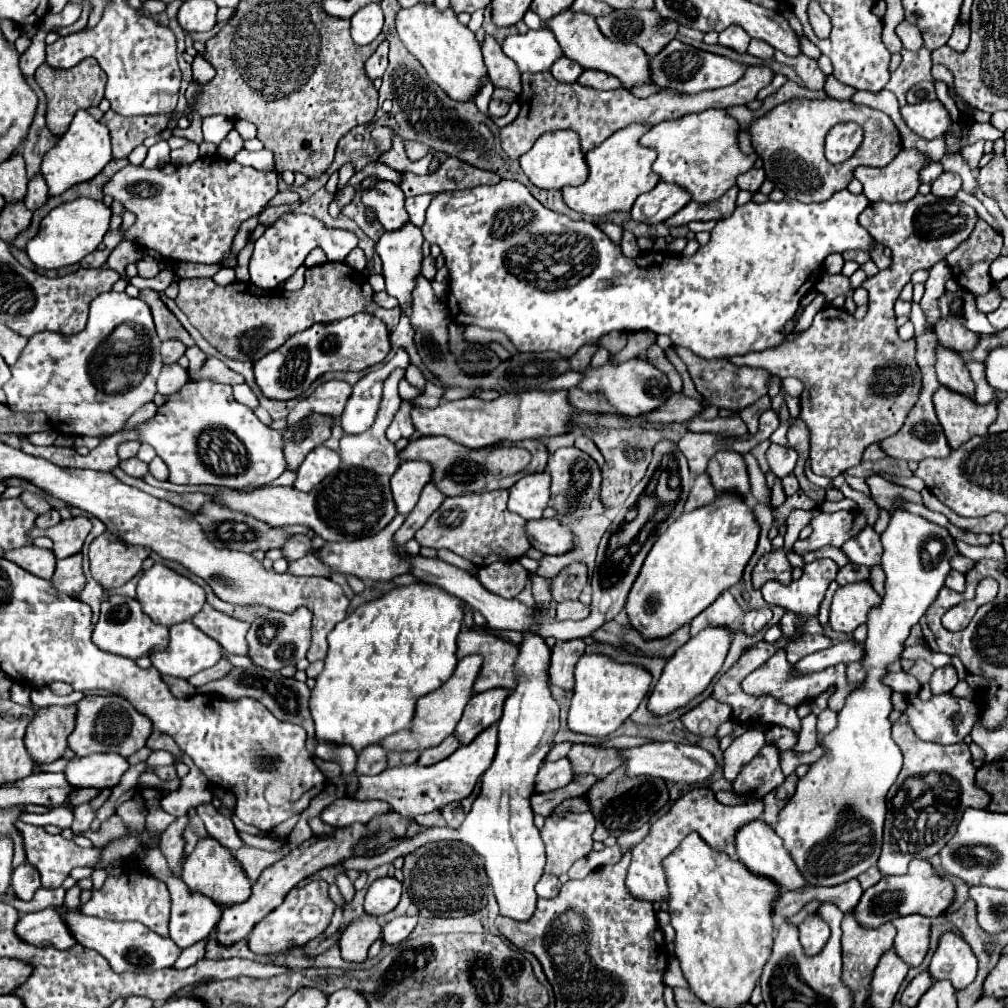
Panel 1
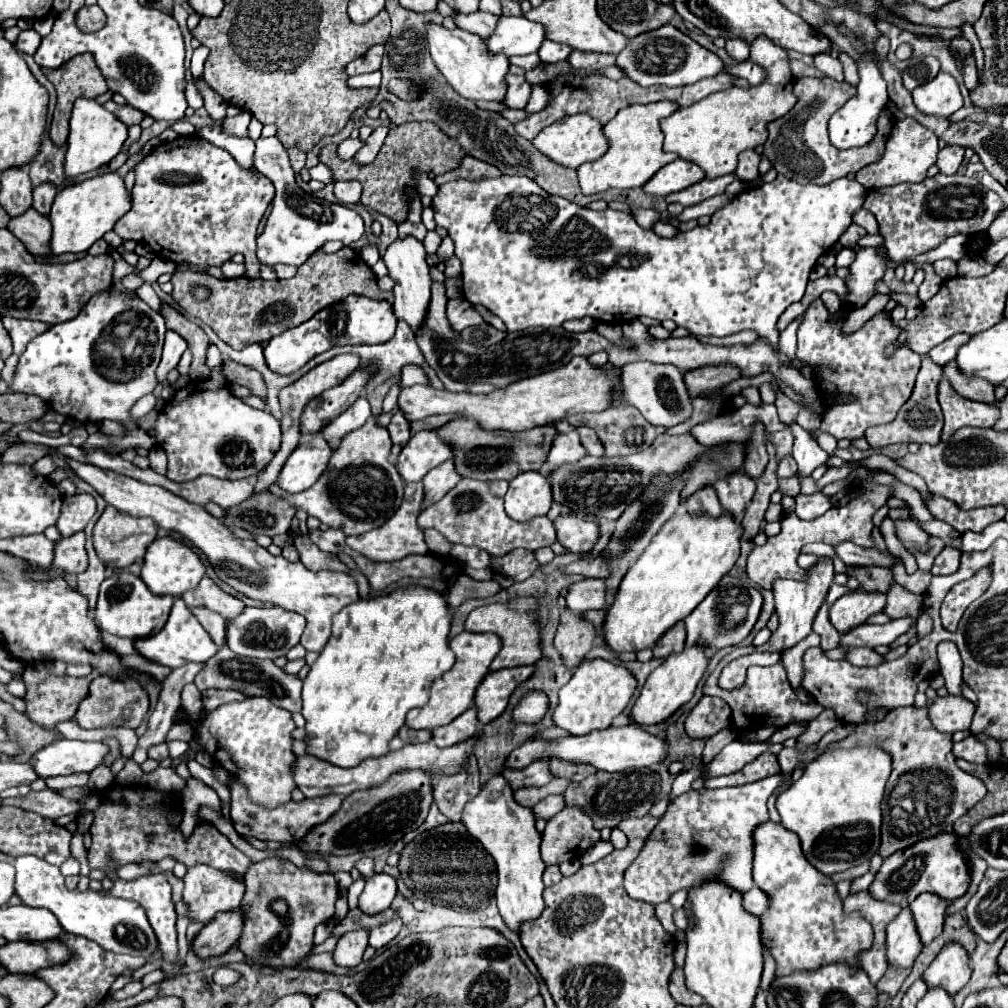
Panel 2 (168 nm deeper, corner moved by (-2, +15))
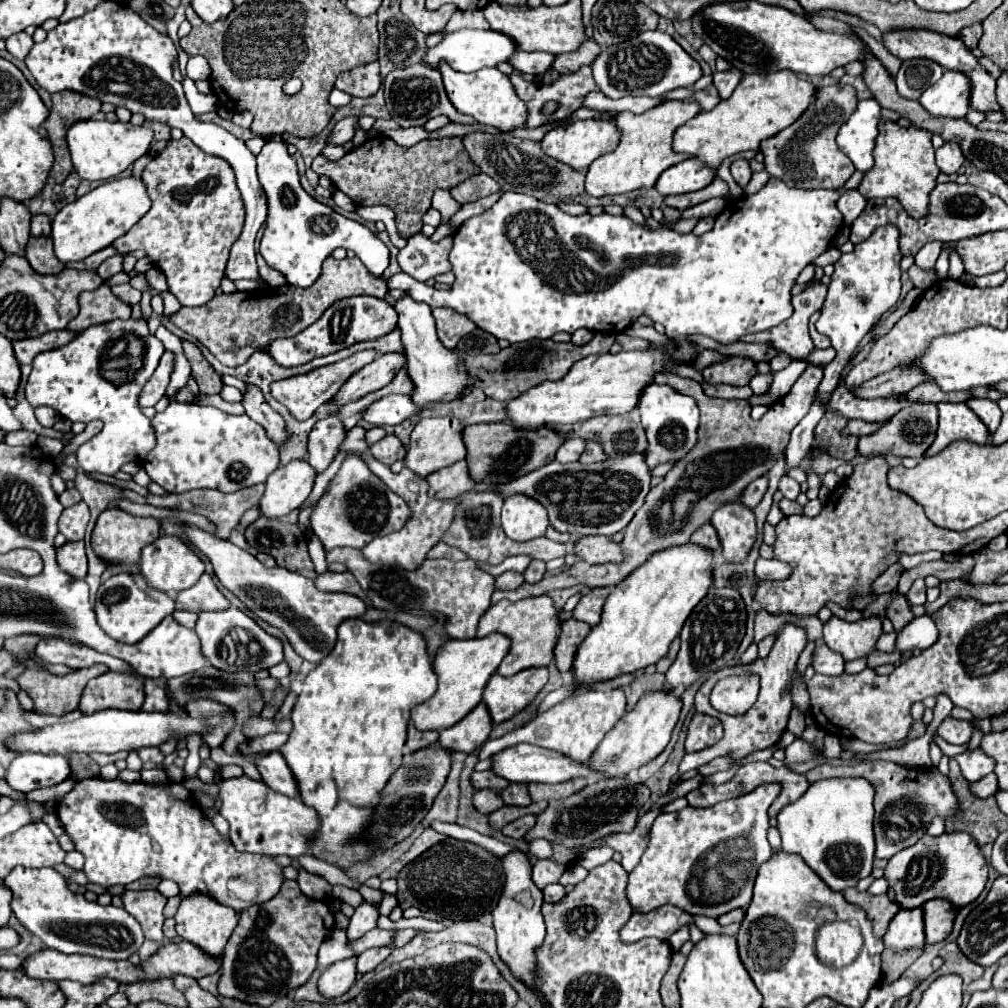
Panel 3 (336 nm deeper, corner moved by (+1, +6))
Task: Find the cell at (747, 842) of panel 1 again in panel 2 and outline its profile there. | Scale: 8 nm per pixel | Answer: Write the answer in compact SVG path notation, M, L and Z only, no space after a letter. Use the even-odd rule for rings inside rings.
M770 820L754 830L754 882L770 896L770 908L760 916L760 920L762 920L764 944L770 946L772 956L778 964L776 968L778 976L790 974L794 970L816 970L822 964L830 964L830 962L856 964L854 956L860 950L870 948L872 926L860 914L850 914L850 916L844 914L842 900L838 898L834 882L828 876L814 870L810 862L806 862L798 836L794 836L794 832Z

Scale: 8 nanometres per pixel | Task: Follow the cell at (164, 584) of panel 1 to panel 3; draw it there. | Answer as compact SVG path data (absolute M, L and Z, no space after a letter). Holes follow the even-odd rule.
M161 535L159 539L155 539L153 543L149 543L147 547L141 549L141 573L145 575L145 579L149 581L151 587L165 591L165 593L179 593L191 585L195 585L201 577L201 573L205 571L203 561L195 555L193 549L189 549L179 537L175 535Z

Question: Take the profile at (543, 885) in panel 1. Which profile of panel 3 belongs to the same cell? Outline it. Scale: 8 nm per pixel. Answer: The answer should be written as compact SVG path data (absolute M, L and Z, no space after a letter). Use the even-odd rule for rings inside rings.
M553 883L553 885L547 885L543 889L543 895L545 895L545 901L547 903L553 903L553 901L561 901L567 893L565 893L565 887L559 885L559 883Z

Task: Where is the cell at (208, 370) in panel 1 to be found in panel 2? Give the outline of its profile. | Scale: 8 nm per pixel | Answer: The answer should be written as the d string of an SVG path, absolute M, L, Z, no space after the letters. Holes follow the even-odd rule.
M224 360L222 364L222 374L228 382L236 382L240 386L246 386L252 390L252 394L260 396L260 398L266 398L266 386L264 386L264 380L262 380L262 374L256 372L254 368L248 368L248 366L242 366L242 364L236 364L232 360Z

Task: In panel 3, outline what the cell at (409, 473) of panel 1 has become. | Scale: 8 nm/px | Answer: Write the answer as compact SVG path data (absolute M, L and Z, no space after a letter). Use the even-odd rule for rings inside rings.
M457 417L421 419L411 433L411 447L405 455L405 467L421 477L427 477L429 473L433 473L437 469L449 467L449 465L465 459L467 449L463 443L463 429L465 429L465 423Z

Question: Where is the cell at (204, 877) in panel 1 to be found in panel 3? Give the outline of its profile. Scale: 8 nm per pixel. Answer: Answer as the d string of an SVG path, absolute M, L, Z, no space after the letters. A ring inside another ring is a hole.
M189 895L189 897L183 897L181 901L181 907L175 915L175 921L177 921L177 935L183 939L183 941L189 941L193 945L197 945L201 951L205 951L207 955L211 957L221 957L223 955L223 949L225 949L225 943L227 939L231 937L235 925L237 925L237 913L229 907L223 907L219 905L215 899L207 897L207 895Z

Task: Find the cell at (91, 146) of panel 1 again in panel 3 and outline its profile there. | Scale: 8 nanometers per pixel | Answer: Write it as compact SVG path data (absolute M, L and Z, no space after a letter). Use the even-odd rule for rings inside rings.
M77 121L67 131L67 143L71 151L71 159L75 165L75 171L81 179L87 181L105 181L111 177L117 177L121 171L125 171L129 165L133 165L141 155L145 155L153 141L153 129L141 125L133 127L131 123L121 121Z

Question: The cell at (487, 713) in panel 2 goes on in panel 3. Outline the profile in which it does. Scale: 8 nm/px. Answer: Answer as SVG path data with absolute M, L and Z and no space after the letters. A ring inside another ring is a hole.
M531 667L511 677L495 673L483 691L483 701L489 707L493 723L507 721L523 711L545 687L547 677L547 667Z

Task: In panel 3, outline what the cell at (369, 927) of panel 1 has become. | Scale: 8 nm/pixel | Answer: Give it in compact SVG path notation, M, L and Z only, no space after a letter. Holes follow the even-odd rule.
M355 957L353 959L343 959L343 961L337 961L333 963L331 967L327 967L321 977L319 977L319 983L317 983L317 989L323 997L327 999L335 999L335 997L341 997L345 995L351 985L355 983Z

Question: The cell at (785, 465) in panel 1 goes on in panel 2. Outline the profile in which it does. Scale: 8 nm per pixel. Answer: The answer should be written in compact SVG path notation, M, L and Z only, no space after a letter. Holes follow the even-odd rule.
M782 458L778 462L778 476L780 478L788 478L796 474L796 460L794 458Z

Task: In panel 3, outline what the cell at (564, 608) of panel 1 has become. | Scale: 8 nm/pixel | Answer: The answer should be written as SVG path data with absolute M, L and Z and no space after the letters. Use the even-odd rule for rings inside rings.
M599 587L599 589L589 589L581 601L577 603L577 607L573 609L573 617L587 623L587 625L597 625L601 619L601 609L605 599L609 597L611 589L609 587Z

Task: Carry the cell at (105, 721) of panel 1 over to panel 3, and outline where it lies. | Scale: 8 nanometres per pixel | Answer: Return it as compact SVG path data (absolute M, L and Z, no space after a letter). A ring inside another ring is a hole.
M107 671L91 679L83 691L79 709L91 715L99 709L141 709L145 699L143 679L131 671Z

